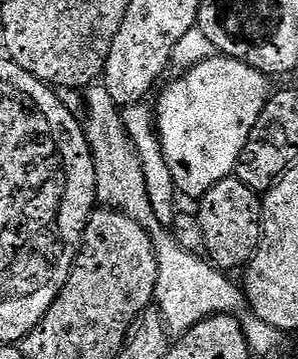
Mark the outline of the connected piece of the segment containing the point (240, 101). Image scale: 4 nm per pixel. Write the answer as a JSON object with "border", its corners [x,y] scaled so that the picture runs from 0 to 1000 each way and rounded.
{"border":[[[725,156],[664,184],[617,198],[540,262],[520,287],[527,376],[540,384],[544,423],[557,435],[560,468],[574,474],[597,532],[651,557],[685,552],[688,538],[735,501],[772,493],[792,476],[795,448],[909,270],[906,220],[872,195],[842,189],[785,162]]]}

